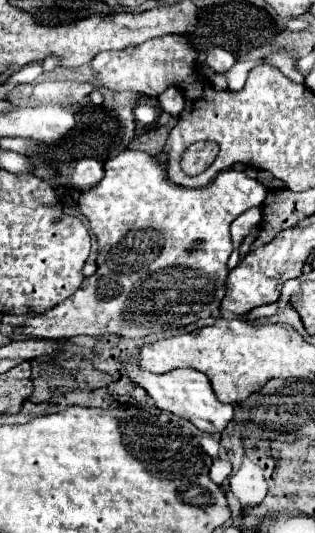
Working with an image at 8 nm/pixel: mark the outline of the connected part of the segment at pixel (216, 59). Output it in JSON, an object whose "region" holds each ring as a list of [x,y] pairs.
{"region":[[[212,48],[208,52],[206,51],[206,60],[204,62],[212,72],[228,72],[234,64],[236,64],[236,58],[232,56],[231,52],[226,52],[223,48]]]}

